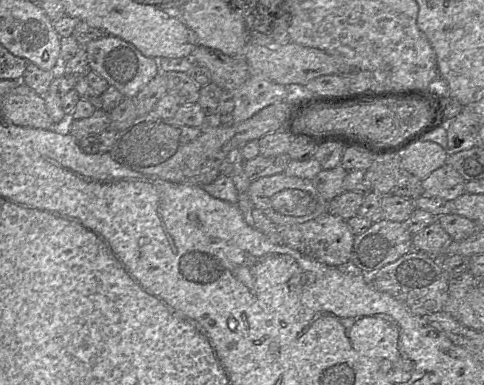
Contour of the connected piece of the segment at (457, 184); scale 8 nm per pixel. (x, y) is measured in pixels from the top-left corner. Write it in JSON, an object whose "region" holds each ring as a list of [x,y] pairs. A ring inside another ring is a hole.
{"region":[[[445,163],[422,180],[423,196],[454,201],[466,192],[466,181]]]}

